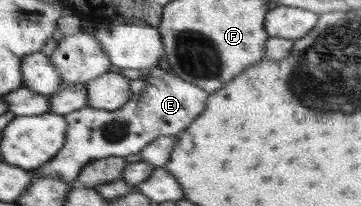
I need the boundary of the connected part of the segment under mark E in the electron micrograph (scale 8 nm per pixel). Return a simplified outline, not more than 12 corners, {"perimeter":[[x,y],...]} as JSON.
{"perimeter":[[159,65],[121,108],[64,115],[63,146],[31,170],[72,184],[87,163],[180,134],[210,93]]}

